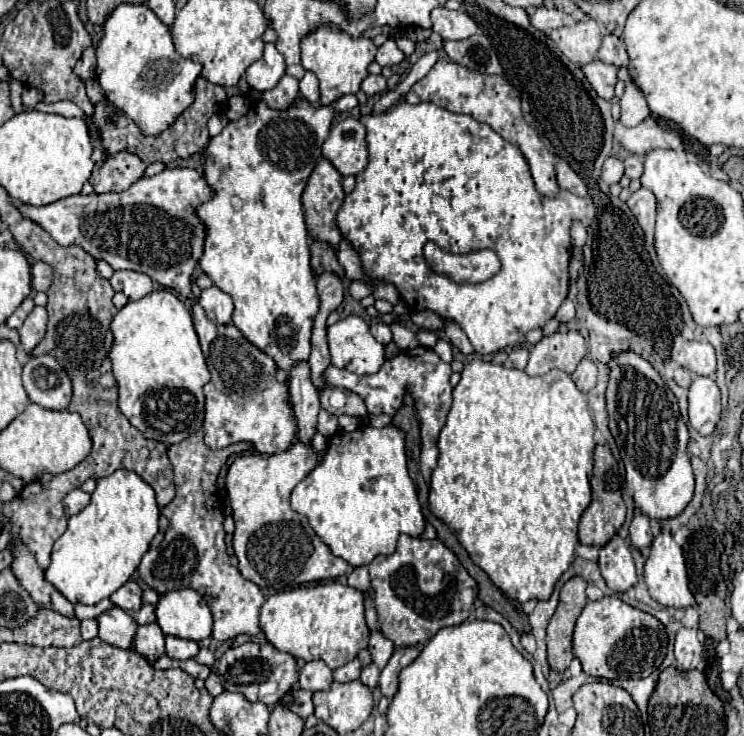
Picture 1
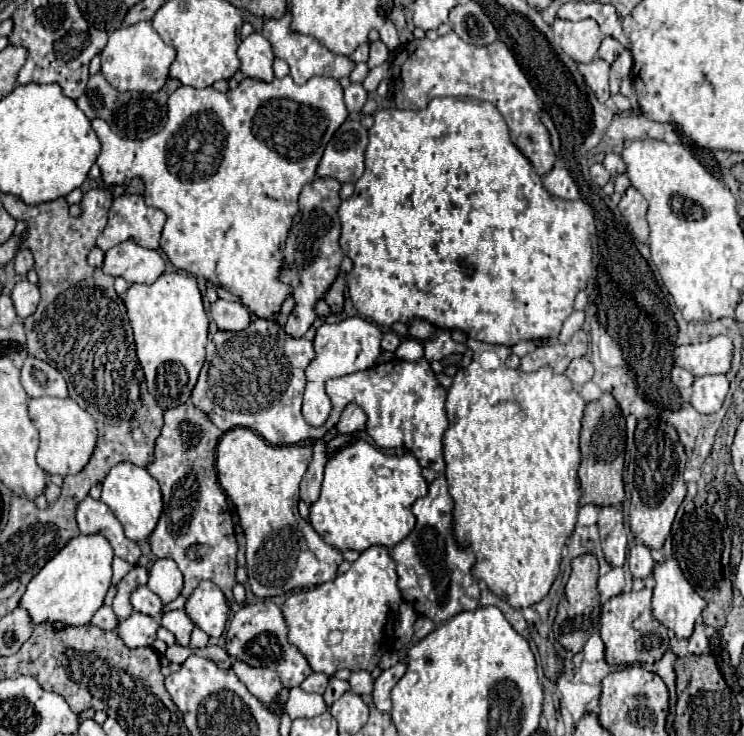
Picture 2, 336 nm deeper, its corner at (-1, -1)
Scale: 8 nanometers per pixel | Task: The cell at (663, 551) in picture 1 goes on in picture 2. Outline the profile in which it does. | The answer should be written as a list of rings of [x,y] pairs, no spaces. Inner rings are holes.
[[[667,558],[663,564],[657,564],[653,570],[653,578],[655,578],[655,588],[653,588],[653,616],[667,626],[669,630],[673,630],[673,634],[677,636],[677,640],[687,640],[693,634],[693,626],[695,620],[701,616],[703,608],[705,608],[705,600],[691,588],[691,584],[687,582],[687,578],[683,576],[679,564],[675,558]]]

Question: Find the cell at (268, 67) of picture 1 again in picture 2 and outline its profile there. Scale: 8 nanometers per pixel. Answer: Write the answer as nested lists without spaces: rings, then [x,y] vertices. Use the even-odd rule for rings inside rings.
[[[253,32],[247,36],[237,50],[237,56],[241,60],[241,72],[247,78],[271,82],[273,80],[273,52],[269,42],[259,34]]]

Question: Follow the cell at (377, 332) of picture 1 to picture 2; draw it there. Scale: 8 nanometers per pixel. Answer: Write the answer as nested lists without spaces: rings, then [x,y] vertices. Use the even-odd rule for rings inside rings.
[[[385,332],[383,338],[381,338],[381,348],[383,348],[383,350],[395,352],[399,344],[401,344],[401,338],[399,338],[395,332]]]

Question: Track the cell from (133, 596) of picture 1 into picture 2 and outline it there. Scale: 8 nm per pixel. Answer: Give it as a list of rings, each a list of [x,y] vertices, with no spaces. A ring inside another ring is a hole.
[[[139,586],[133,594],[131,594],[131,604],[137,612],[149,614],[149,616],[159,616],[163,610],[163,602],[159,600],[157,594],[153,594],[147,586]]]

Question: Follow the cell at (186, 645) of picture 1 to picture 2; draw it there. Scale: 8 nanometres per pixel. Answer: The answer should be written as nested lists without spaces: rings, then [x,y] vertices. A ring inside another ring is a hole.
[[[169,610],[169,612],[163,612],[163,616],[161,616],[161,626],[167,628],[169,632],[173,632],[175,638],[177,638],[177,642],[179,642],[181,646],[189,646],[193,622],[191,622],[191,618],[185,614],[185,610]]]

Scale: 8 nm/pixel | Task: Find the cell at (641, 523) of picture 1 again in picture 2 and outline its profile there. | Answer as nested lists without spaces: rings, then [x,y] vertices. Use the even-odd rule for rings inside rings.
[[[637,542],[631,550],[629,550],[629,556],[627,556],[627,564],[629,564],[629,570],[633,574],[633,578],[647,578],[653,574],[653,558],[651,558],[651,552],[645,544]]]

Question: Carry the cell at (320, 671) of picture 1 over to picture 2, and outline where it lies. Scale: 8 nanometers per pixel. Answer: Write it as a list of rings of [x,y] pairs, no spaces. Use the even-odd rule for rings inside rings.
[[[313,672],[309,678],[303,680],[301,688],[303,688],[305,692],[317,692],[317,694],[323,694],[325,688],[327,688],[327,684],[329,684],[329,676],[327,676],[327,674],[315,674],[315,672]]]

